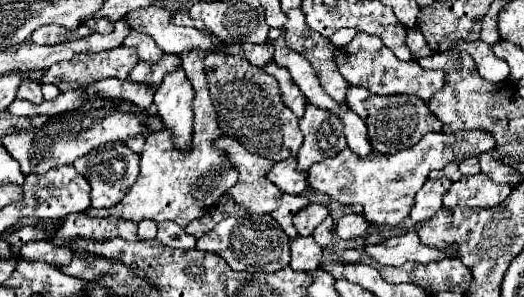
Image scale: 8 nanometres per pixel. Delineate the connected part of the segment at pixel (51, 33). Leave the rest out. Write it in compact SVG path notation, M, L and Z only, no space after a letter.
M84 24L78 26L78 30L66 30L62 26L42 26L42 28L34 30L30 40L34 44L60 44L60 42L68 42L68 40L76 40L76 38L86 38L88 34L92 34L92 30Z

